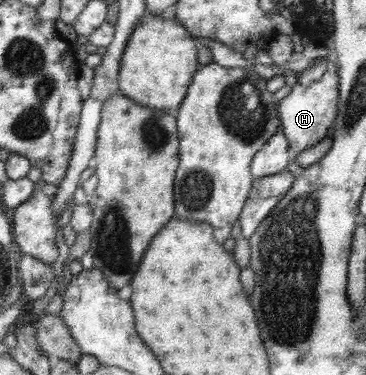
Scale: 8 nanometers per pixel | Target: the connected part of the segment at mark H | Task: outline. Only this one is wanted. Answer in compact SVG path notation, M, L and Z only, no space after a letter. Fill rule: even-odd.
M330 61L326 63L326 72L318 81L312 81L308 87L297 82L290 94L278 102L277 115L281 124L280 131L286 136L292 154L298 155L326 137L336 120L338 102L339 76L336 66Z

